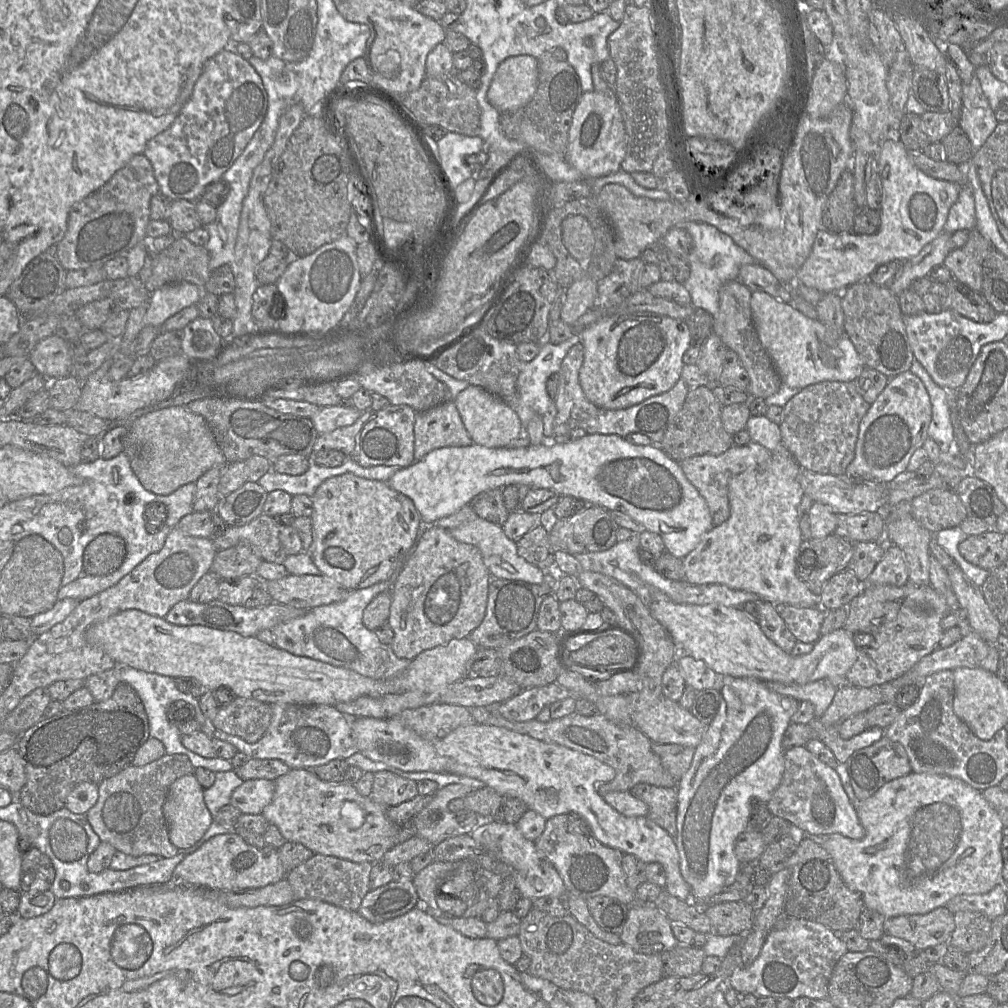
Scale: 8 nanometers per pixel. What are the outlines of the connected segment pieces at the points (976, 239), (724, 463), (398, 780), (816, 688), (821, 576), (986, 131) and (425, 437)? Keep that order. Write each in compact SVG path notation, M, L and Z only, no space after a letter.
M976 228L970 230L966 244L953 249L946 256L943 265L953 274L953 277L964 283L974 291L980 291L982 287L982 262L991 249L991 242L985 238Z
M750 442L745 446L732 445L727 451L719 455L700 455L687 458L680 462L686 478L704 497L709 507L714 526L725 522L730 516L728 495L729 481L746 470L764 470L771 460L771 452L762 445Z
M390 771L374 773L374 783L369 795L372 801L385 808L397 806L418 795L417 782Z
M820 679L803 685L766 682L767 687L797 701L809 701L813 704L816 718L820 718L831 705L837 688L827 679Z
M834 533L822 539L803 540L795 560L796 576L812 593L819 596L824 584L833 575L847 569L853 550L853 542Z
M975 75L969 83L963 83L962 109L957 123L967 134L974 151L983 146L999 123Z
M454 401L417 413L414 423L415 461L438 448L469 446L472 443Z

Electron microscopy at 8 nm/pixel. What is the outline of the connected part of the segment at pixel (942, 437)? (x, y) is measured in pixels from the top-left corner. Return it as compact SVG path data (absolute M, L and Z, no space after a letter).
M915 358L909 371L921 379L929 394L932 418L928 427L928 436L938 444L942 453L946 453L950 450L951 443L954 441L954 428L946 391L934 382L929 373Z

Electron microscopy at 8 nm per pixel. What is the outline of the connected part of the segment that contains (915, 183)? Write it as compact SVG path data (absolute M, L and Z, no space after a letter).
M887 138L882 142L877 163L878 173L881 175L883 183L879 230L873 235L859 235L854 232L833 233L824 229L819 230L808 258L797 272L796 280L800 284L816 289L821 293L842 293L849 286L868 279L875 268L883 263L893 260L906 261L913 258L943 231L949 210L957 201L962 186L925 174L912 162L910 153L900 139Z

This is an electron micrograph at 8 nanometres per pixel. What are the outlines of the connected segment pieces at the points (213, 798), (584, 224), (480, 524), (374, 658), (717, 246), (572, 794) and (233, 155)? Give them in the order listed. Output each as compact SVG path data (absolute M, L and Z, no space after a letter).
M234 770L215 773L213 785L203 790L204 802L213 818L220 808L230 804L230 798L234 789L243 784L243 782L235 774Z
M568 215L561 223L561 230L566 250L586 270L586 263L595 245L595 237L589 221L582 215Z
M477 517L475 520L450 529L449 533L457 541L474 545L480 550L483 562L491 576L498 579L521 580L531 584L540 584L543 581L542 570L518 555L516 542L505 535L501 526Z
M397 573L388 581L370 587L349 591L347 596L336 603L307 610L303 616L280 623L270 631L274 645L296 656L304 656L333 666L353 670L372 679L388 679L403 673L411 663L409 659L398 658L390 646L381 643L374 631L367 629L362 622L363 611L381 592L390 591Z
M703 222L678 223L675 228L688 231L693 240L691 253L688 257L690 268L689 278L682 284L689 292L691 305L702 309L711 316L719 310L719 289L726 282L738 280L739 270L744 265L760 264L758 260L738 246L731 237L722 233L712 225Z
M358 717L351 719L350 727L359 752L373 761L406 772L451 773L481 780L500 795L521 799L528 809L545 819L565 813L580 816L601 844L634 855L646 864L660 863L666 871L664 889L683 901L691 901L691 889L681 874L674 839L647 816L624 816L602 799L597 788L611 782L616 772L593 756L486 724L457 727L436 742L423 739L397 718Z
M228 47L210 58L196 81L189 99L173 123L150 139L143 152L152 164L160 193L171 200L197 201L204 187L221 179L241 155L268 109L268 95L262 79L250 63Z

